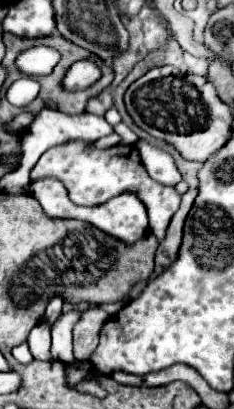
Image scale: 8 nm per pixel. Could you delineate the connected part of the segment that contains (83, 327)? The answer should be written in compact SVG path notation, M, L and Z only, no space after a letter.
M89 304L90 310L82 312L80 322L76 322L72 334L74 334L74 358L86 360L94 348L98 346L98 332L100 326L106 322L106 312L95 308L95 304Z

